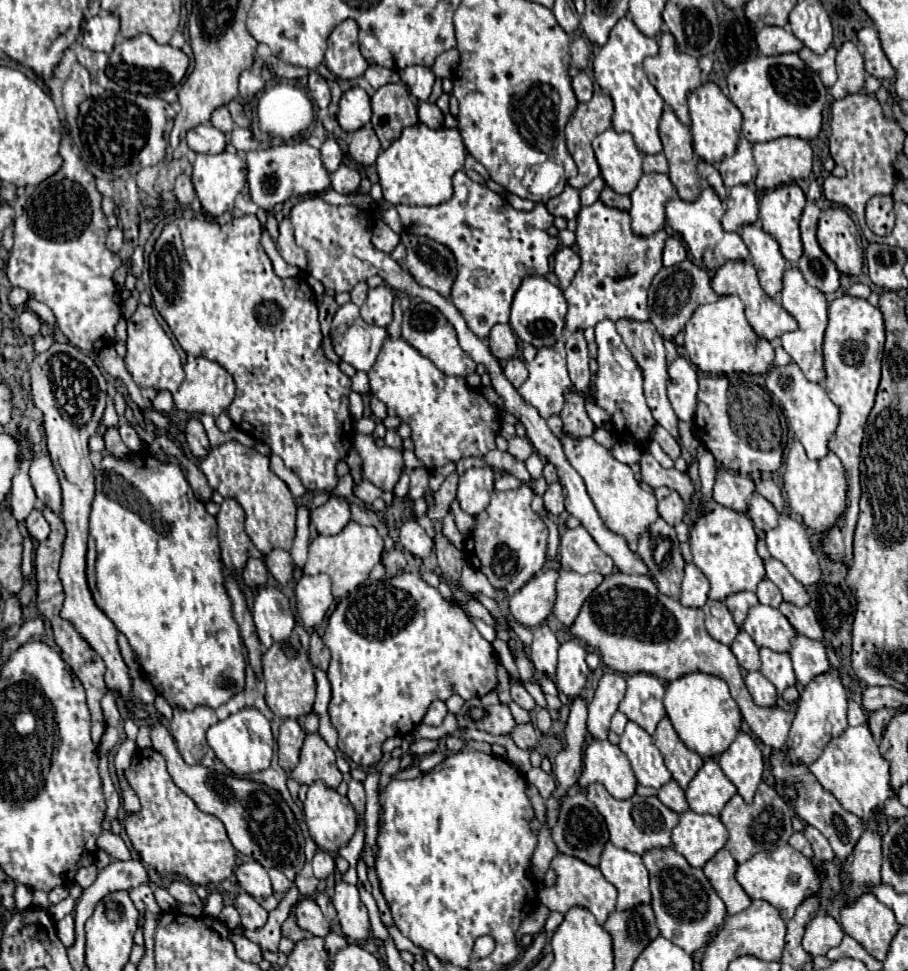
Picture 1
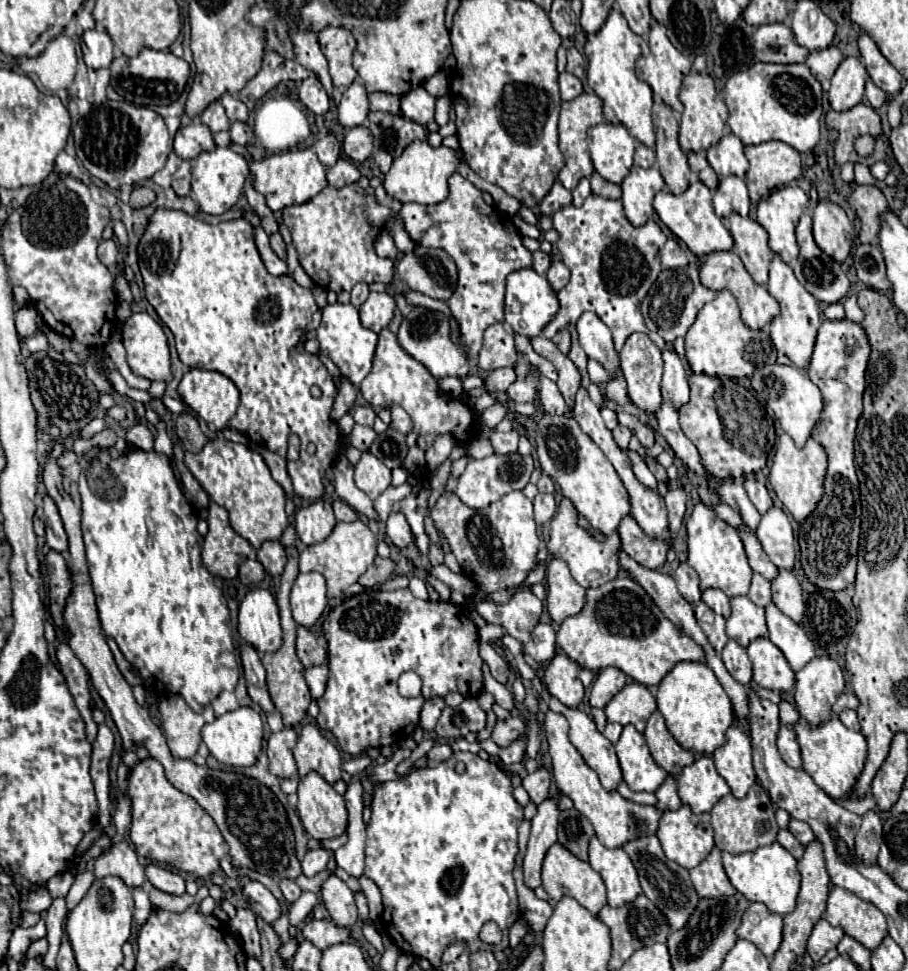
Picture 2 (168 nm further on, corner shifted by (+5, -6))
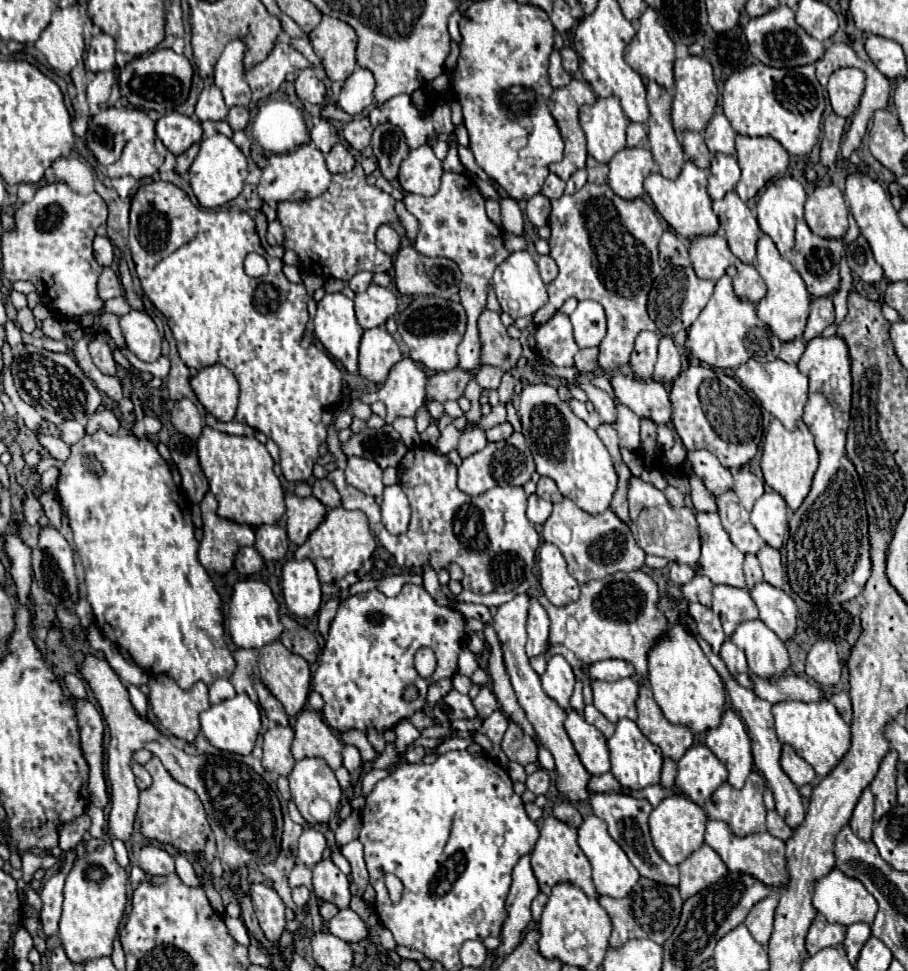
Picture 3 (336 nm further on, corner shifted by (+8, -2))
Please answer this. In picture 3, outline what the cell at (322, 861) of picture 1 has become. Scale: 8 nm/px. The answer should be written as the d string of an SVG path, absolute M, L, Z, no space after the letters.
M308 827L302 831L300 841L298 841L298 861L308 867L314 867L322 859L324 849L326 849L324 835L320 831Z

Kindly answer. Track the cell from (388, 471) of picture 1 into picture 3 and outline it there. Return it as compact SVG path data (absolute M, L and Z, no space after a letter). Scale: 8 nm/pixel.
M350 457L348 465L344 469L348 485L360 489L366 495L380 497L384 491L382 483L382 469L376 461L364 459L364 457Z

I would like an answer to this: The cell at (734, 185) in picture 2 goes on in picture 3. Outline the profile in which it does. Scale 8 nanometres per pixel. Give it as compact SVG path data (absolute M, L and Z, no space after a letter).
M714 153L708 175L708 195L712 199L722 199L728 191L736 187L740 179L740 167L736 157Z

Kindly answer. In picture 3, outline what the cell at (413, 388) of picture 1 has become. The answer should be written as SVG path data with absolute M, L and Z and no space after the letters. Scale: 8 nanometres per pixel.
M374 327L364 331L358 355L358 369L364 379L374 383L386 381L390 367L400 359L402 353L394 337L384 327Z

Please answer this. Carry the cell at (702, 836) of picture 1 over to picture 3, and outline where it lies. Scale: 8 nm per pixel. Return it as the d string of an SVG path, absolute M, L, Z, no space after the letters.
M668 797L668 799L664 799L658 807L652 809L648 825L650 825L650 837L652 837L652 843L654 843L656 851L670 865L678 865L690 853L694 853L696 849L700 849L704 845L706 813L702 811L702 807L698 807L696 803L692 803L686 797Z

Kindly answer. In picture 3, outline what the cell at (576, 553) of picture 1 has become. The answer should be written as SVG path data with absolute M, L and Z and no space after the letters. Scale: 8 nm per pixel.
M566 497L554 505L552 515L544 523L542 539L560 549L568 563L568 571L580 581L580 585L616 571L640 569L646 557L646 553L636 545L630 527L622 519L618 519L612 509L606 509L600 515L588 515Z

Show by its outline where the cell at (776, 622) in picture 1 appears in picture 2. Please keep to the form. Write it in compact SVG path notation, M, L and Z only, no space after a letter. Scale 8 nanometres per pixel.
M733 597L731 605L733 613L727 619L729 639L735 639L741 647L747 647L747 643L759 637L769 637L767 621L761 607L757 607L749 597Z

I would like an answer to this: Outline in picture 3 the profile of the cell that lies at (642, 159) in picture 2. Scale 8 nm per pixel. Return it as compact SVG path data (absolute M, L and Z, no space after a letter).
M630 123L626 129L626 141L628 147L648 147L646 127L642 123Z

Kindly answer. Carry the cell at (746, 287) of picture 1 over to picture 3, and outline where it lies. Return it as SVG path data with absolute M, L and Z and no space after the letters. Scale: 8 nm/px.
M714 233L714 235L700 235L700 237L696 237L696 239L690 243L688 253L690 253L692 267L694 267L696 275L700 275L700 279L718 281L722 275L728 275L728 277L732 279L732 285L734 285L736 295L742 297L742 299L752 301L754 305L766 295L764 281L760 279L756 267L750 265L750 263L742 263L736 255L732 255L732 251L728 249L728 243L726 243L724 235L720 235L720 233Z

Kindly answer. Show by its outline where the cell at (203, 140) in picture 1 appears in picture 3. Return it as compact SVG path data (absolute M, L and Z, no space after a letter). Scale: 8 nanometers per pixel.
M170 113L156 121L156 135L174 155L184 153L192 143L202 139L202 127L186 115Z

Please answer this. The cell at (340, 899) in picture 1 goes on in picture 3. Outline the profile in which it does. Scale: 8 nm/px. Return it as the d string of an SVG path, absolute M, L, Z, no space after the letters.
M320 859L312 867L312 885L314 893L322 901L334 903L338 909L350 905L350 883L348 877L332 863L332 859Z

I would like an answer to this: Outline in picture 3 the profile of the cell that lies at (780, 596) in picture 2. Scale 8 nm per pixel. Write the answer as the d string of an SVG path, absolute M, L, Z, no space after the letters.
M764 545L760 549L758 561L760 561L762 571L764 571L764 581L772 583L774 587L782 587L782 583L784 583L784 567L782 567L782 561L780 561L780 551L774 549L774 547Z

